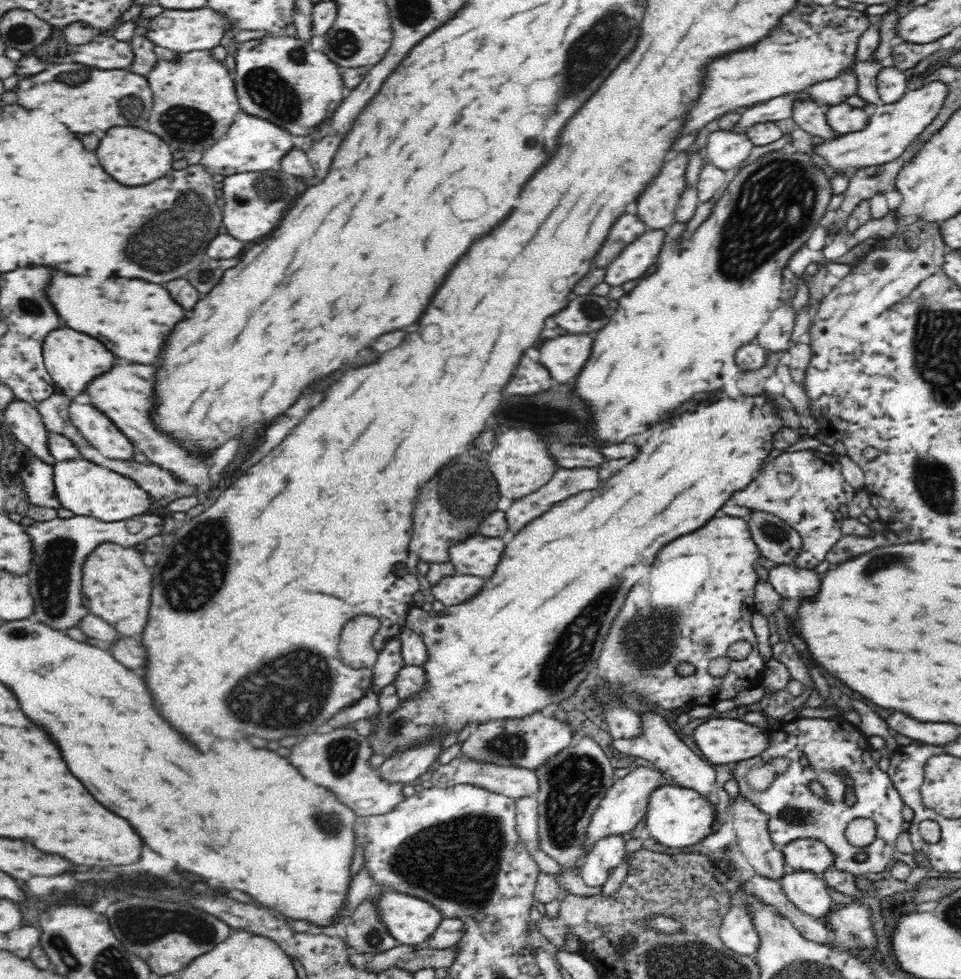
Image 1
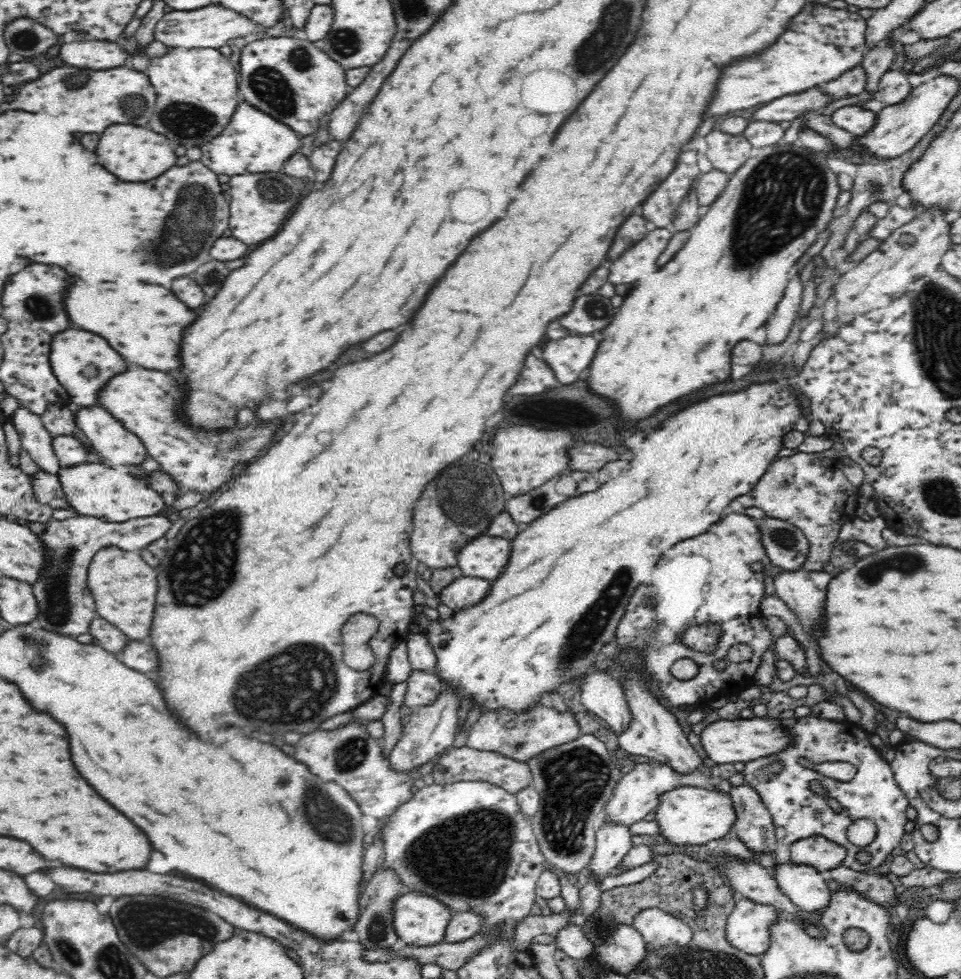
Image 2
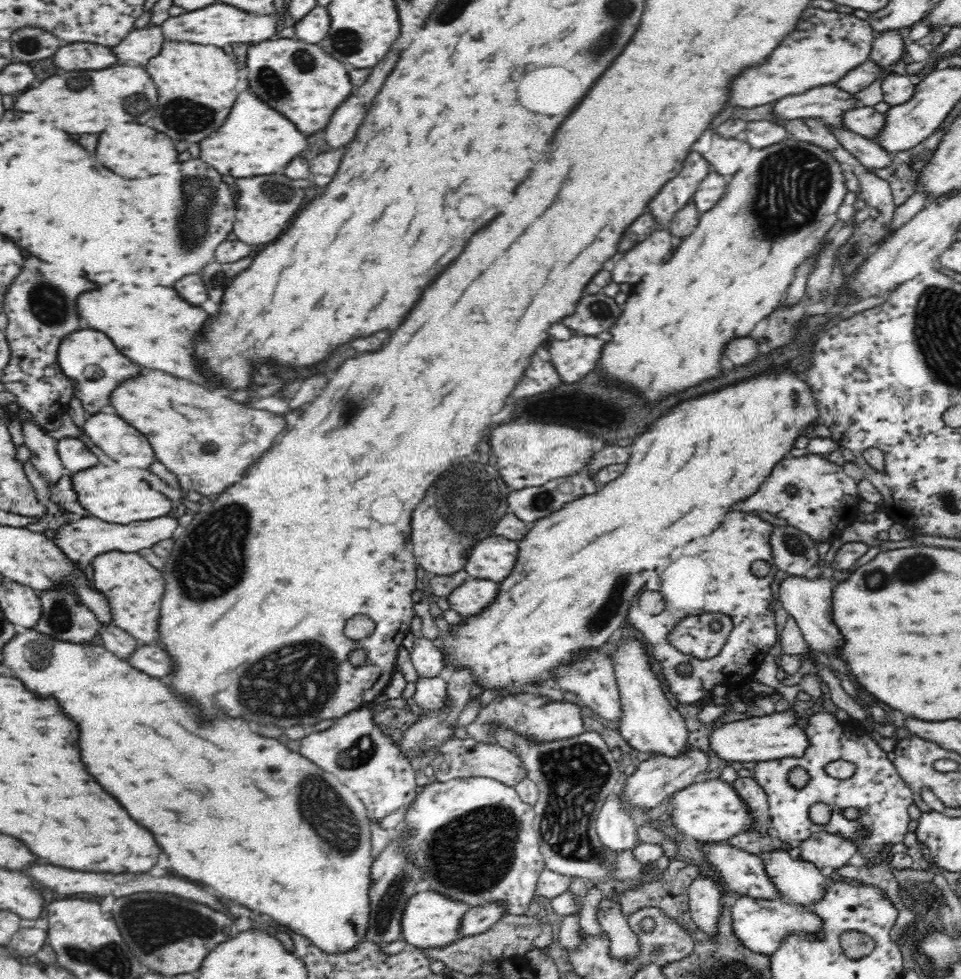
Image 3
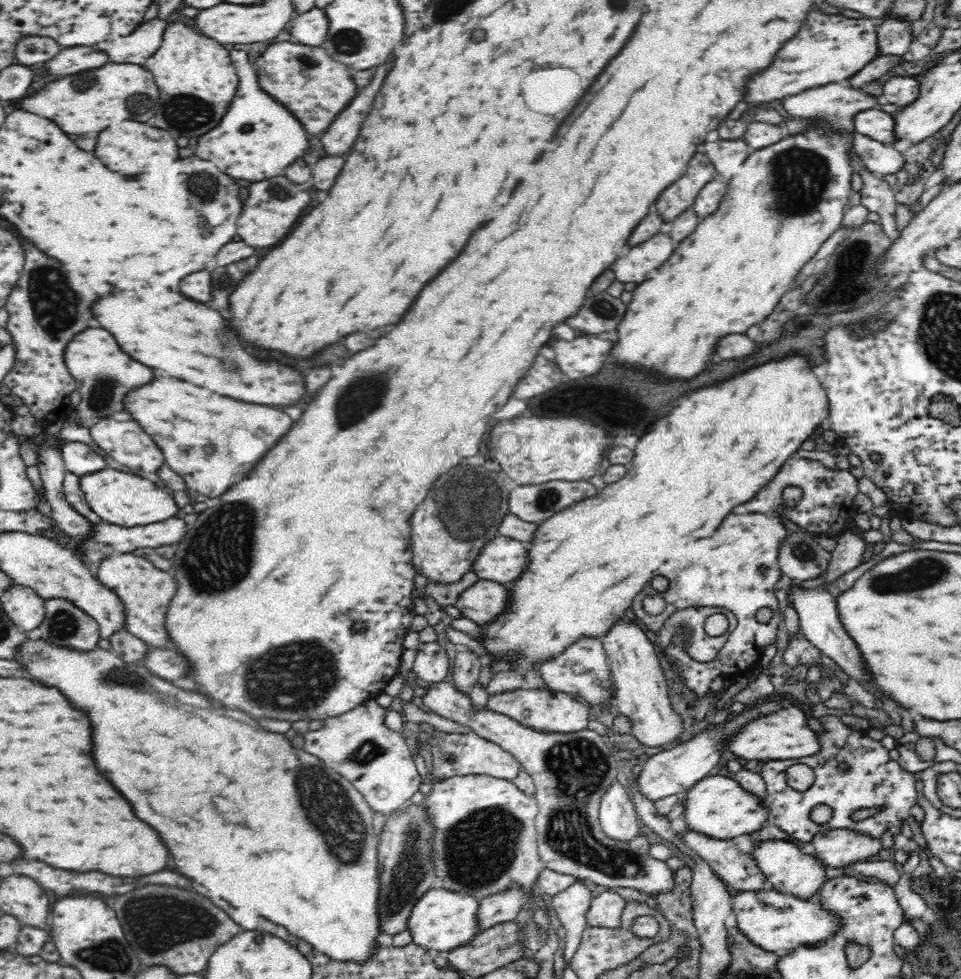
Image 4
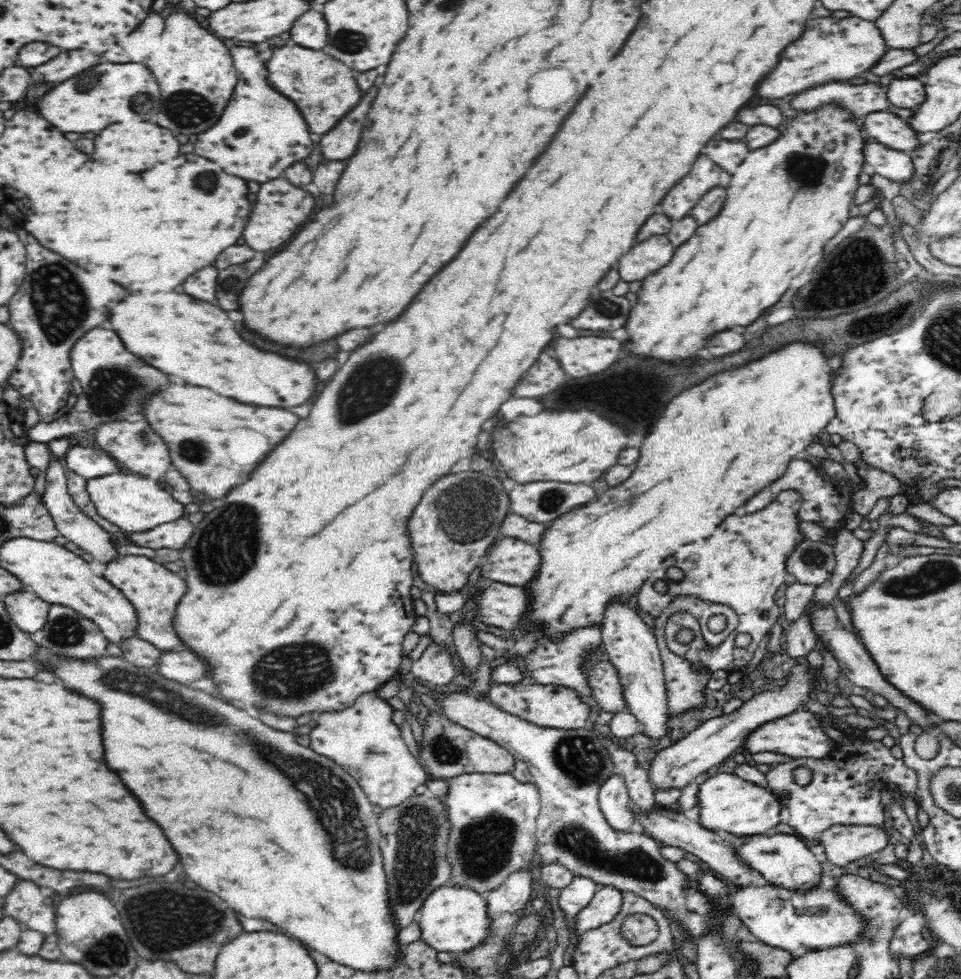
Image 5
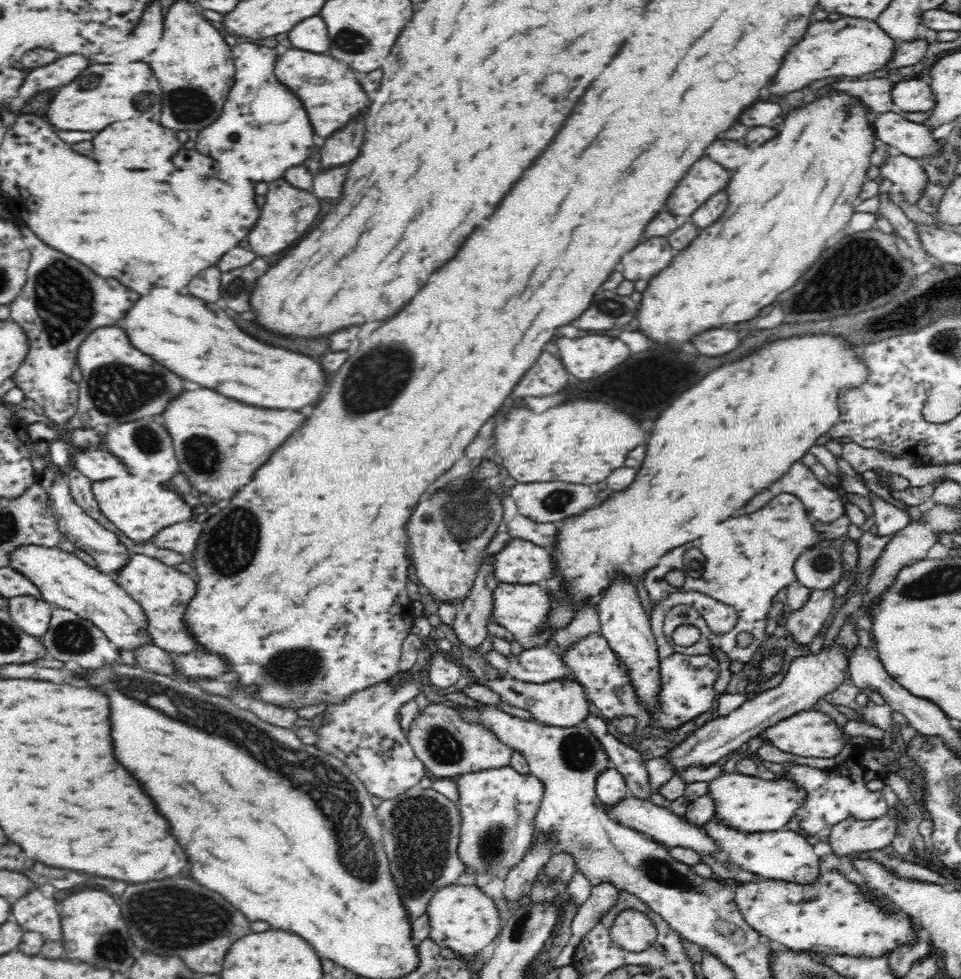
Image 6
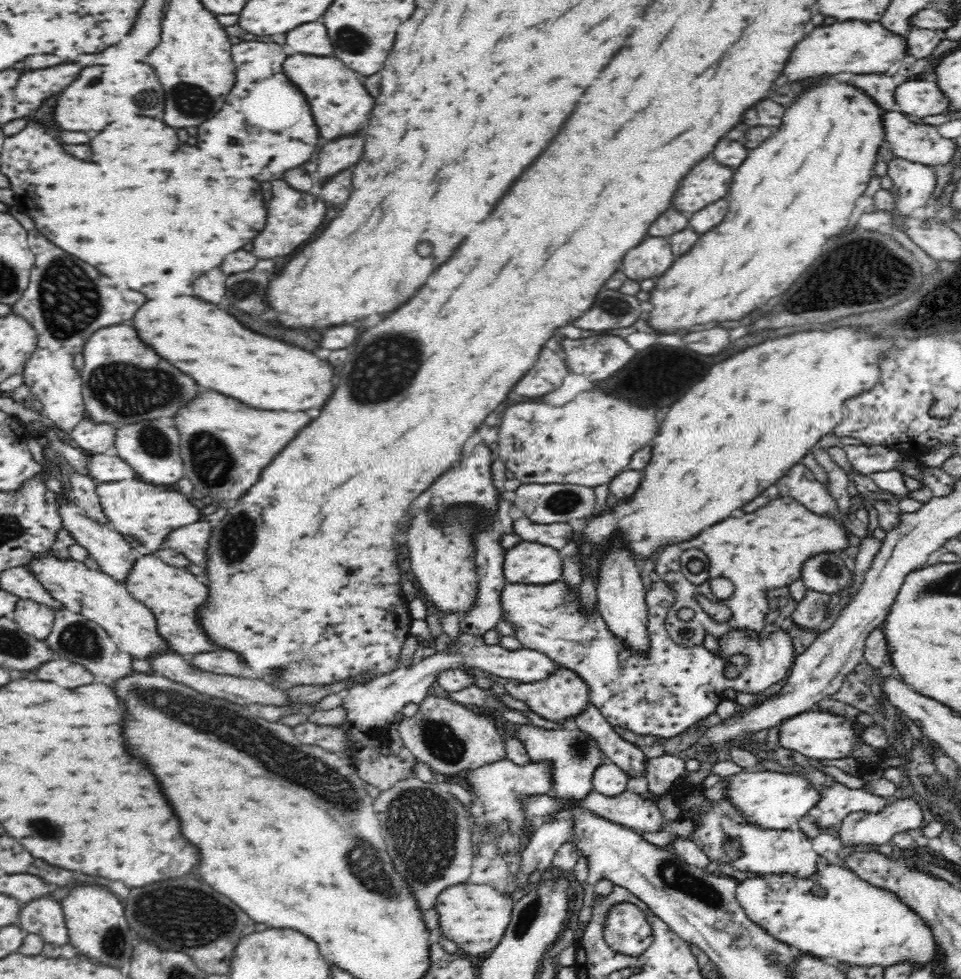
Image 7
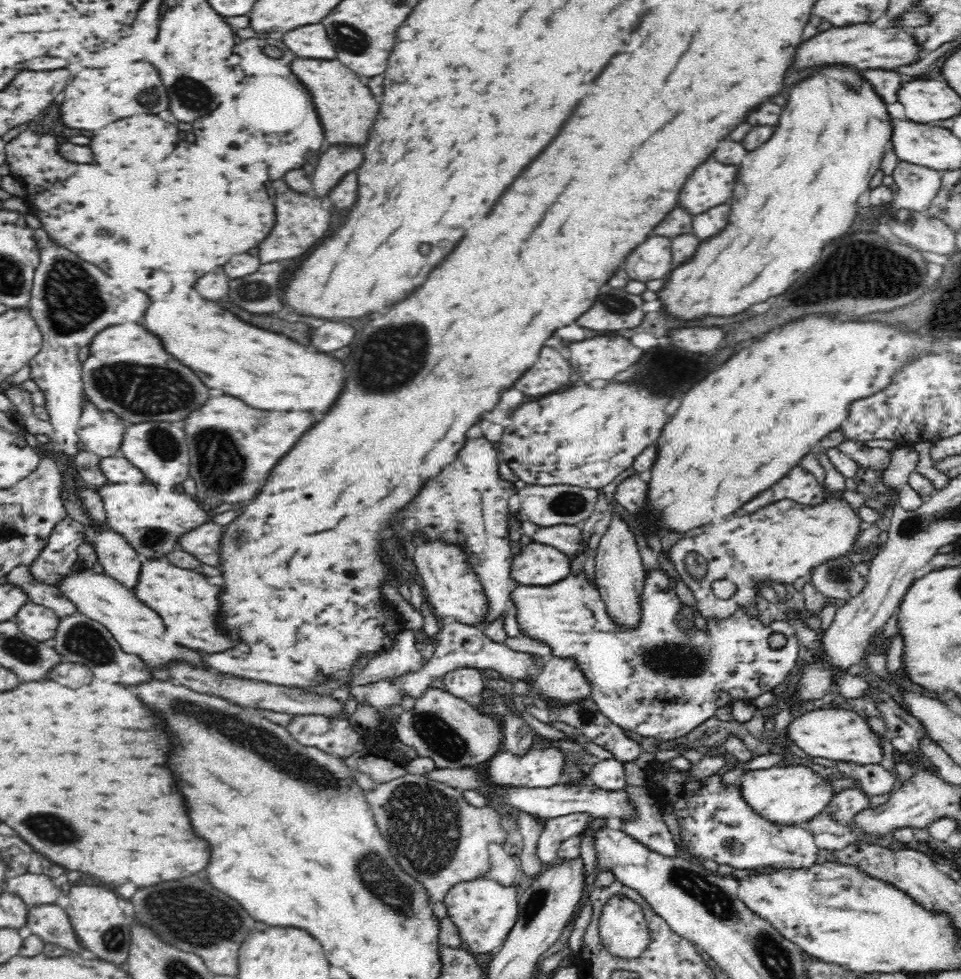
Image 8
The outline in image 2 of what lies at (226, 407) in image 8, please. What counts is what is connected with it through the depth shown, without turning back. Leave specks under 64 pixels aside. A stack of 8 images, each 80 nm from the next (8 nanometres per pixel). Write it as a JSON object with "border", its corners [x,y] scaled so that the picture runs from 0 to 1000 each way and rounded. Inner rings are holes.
{"border":[[[137,374],[133,382],[121,384],[104,400],[104,414],[125,428],[137,442],[142,442],[169,481],[177,484],[187,498],[206,504],[221,505],[235,492],[243,490],[246,478],[260,474],[285,449],[289,433],[264,425],[254,435],[243,429],[231,439],[216,439],[200,433],[191,425],[189,413],[194,409],[194,390],[173,380],[156,380]]]}

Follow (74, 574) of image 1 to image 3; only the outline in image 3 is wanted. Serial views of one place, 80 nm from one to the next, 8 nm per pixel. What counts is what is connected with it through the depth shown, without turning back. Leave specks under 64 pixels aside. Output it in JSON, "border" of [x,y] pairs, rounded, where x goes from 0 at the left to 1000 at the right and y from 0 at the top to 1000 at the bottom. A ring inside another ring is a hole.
{"border":[[[98,527],[83,528],[79,533],[73,533],[71,536],[62,535],[55,552],[61,555],[67,565],[71,567],[85,582],[89,582],[96,572],[112,564],[131,564],[142,565],[148,560],[158,560],[166,556],[170,552],[177,552],[182,549],[187,539],[185,539],[185,530],[179,527],[171,527],[157,532],[135,533],[132,536],[119,535],[106,532]],[[72,603],[40,605],[40,609],[44,618],[44,631],[34,641],[37,646],[58,655],[76,656],[85,660],[94,659],[103,650],[105,637]]]}

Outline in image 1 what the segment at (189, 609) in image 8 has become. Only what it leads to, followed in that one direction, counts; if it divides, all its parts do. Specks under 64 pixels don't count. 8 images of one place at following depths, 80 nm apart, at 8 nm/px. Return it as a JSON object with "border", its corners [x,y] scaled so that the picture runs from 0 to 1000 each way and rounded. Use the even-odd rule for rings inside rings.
{"border":[[[110,554],[104,556],[87,576],[85,607],[94,613],[94,625],[108,631],[131,651],[148,651],[150,641],[154,637],[158,586],[156,580],[148,574],[147,565],[148,561],[129,560]]]}

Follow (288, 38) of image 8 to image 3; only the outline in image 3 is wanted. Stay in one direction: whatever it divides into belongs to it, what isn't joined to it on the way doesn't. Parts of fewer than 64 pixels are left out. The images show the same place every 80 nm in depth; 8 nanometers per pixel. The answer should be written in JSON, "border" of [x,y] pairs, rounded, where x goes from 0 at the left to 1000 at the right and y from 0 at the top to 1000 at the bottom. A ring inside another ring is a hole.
{"border":[[[329,6],[320,14],[305,22],[306,39],[331,46],[340,39],[343,17],[339,7]]]}

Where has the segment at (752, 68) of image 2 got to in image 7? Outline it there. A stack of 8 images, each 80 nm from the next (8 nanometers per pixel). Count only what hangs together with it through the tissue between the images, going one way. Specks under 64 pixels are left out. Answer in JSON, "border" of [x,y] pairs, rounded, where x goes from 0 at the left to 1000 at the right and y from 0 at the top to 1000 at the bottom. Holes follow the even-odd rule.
{"border":[[[915,21],[878,22],[860,29],[849,29],[839,37],[832,47],[824,53],[818,76],[822,82],[830,82],[847,76],[872,76],[872,74],[922,74],[928,66],[944,61],[945,42],[943,36],[922,31]]]}

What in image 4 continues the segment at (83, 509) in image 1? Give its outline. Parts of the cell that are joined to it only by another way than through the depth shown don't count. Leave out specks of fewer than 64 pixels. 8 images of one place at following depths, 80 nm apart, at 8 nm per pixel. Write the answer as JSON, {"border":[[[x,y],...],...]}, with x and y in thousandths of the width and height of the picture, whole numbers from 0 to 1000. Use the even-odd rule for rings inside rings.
{"border":[[[116,478],[83,487],[85,502],[96,521],[108,530],[110,534],[121,535],[127,539],[152,537],[161,535],[188,526],[185,515],[180,507],[164,498],[158,490],[146,488],[142,484],[132,484],[123,479]]]}

